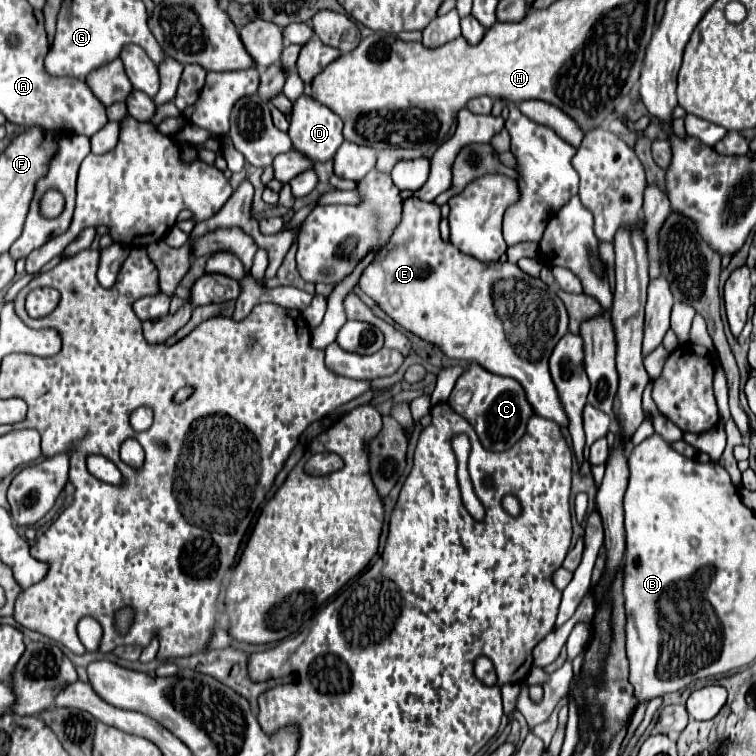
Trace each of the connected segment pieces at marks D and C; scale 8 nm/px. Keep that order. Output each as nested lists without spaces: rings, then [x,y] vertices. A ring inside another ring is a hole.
[[[303,93],[295,103],[293,103],[293,111],[291,111],[291,127],[289,127],[289,137],[293,141],[293,147],[303,153],[307,159],[311,161],[331,161],[333,155],[337,153],[337,149],[343,143],[343,121],[329,111],[329,107],[317,103],[313,97],[309,97],[307,93]]]
[[[471,363],[469,369],[457,379],[457,385],[454,386],[449,397],[449,403],[461,417],[465,417],[471,423],[481,445],[487,451],[497,451],[497,453],[511,449],[523,437],[525,427],[527,427],[527,419],[531,415],[535,415],[519,381],[515,381],[511,377],[501,377],[501,375],[489,373],[487,369],[483,369],[477,363]],[[462,394],[470,397],[470,401],[465,405],[454,400],[455,396]]]

